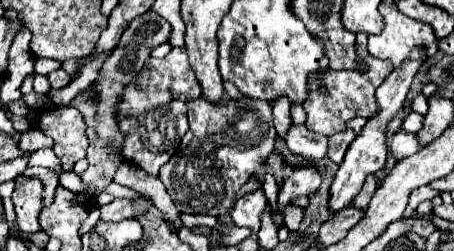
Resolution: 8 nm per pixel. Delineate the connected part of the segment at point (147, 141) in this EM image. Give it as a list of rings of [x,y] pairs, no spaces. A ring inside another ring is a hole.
[[[172,47],[164,59],[150,57],[138,79],[124,91],[124,99],[118,107],[118,123],[124,133],[124,157],[142,167],[148,175],[158,175],[158,169],[174,155],[180,139],[188,131],[186,103],[200,95],[202,89],[194,71],[188,67],[184,47]]]

